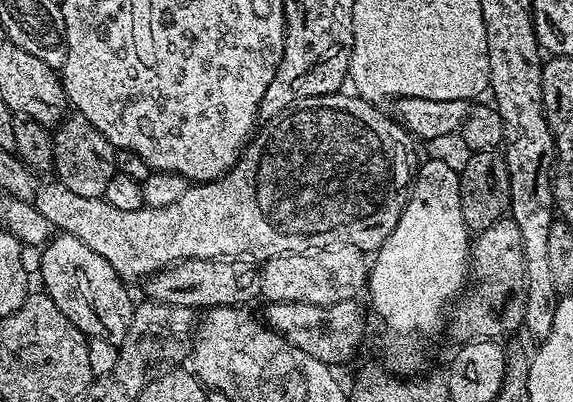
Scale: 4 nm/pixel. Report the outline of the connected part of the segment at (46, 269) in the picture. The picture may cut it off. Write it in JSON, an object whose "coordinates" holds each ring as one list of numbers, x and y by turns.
{"coordinates":[[69,233,54,236,40,254,42,287,57,304,58,311,62,311,66,319,75,321,85,337,106,339,119,347,130,327,134,300,128,294,129,286,116,274,114,267,110,267,98,251,90,251,82,239]]}

